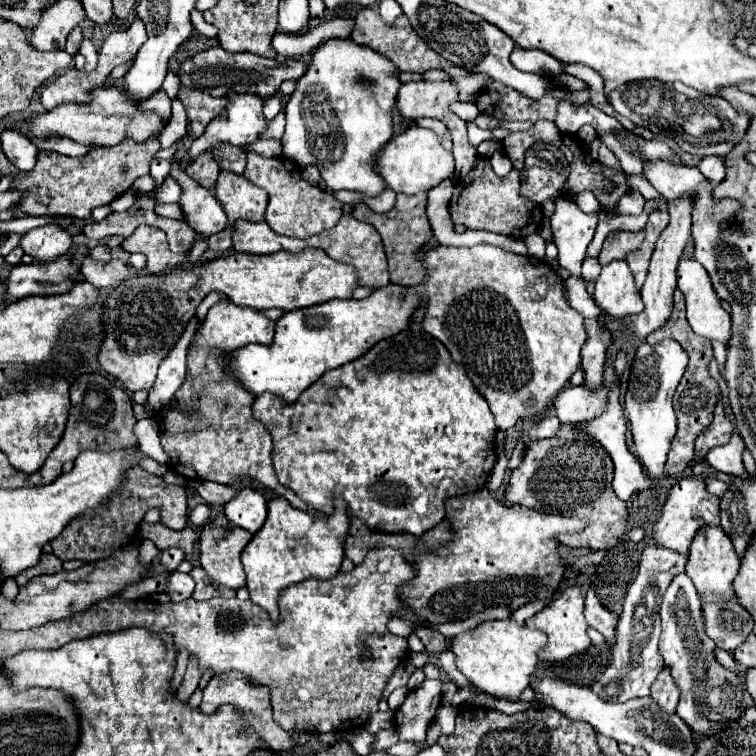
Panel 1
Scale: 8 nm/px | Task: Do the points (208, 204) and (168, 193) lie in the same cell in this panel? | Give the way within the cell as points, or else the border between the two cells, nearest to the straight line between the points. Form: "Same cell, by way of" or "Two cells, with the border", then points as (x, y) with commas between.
Two cells, with the border (167, 176), (170, 176), (173, 180), (176, 180), (178, 182), (178, 185), (180, 185), (180, 187), (182, 188), (182, 196), (180, 197), (180, 202)

